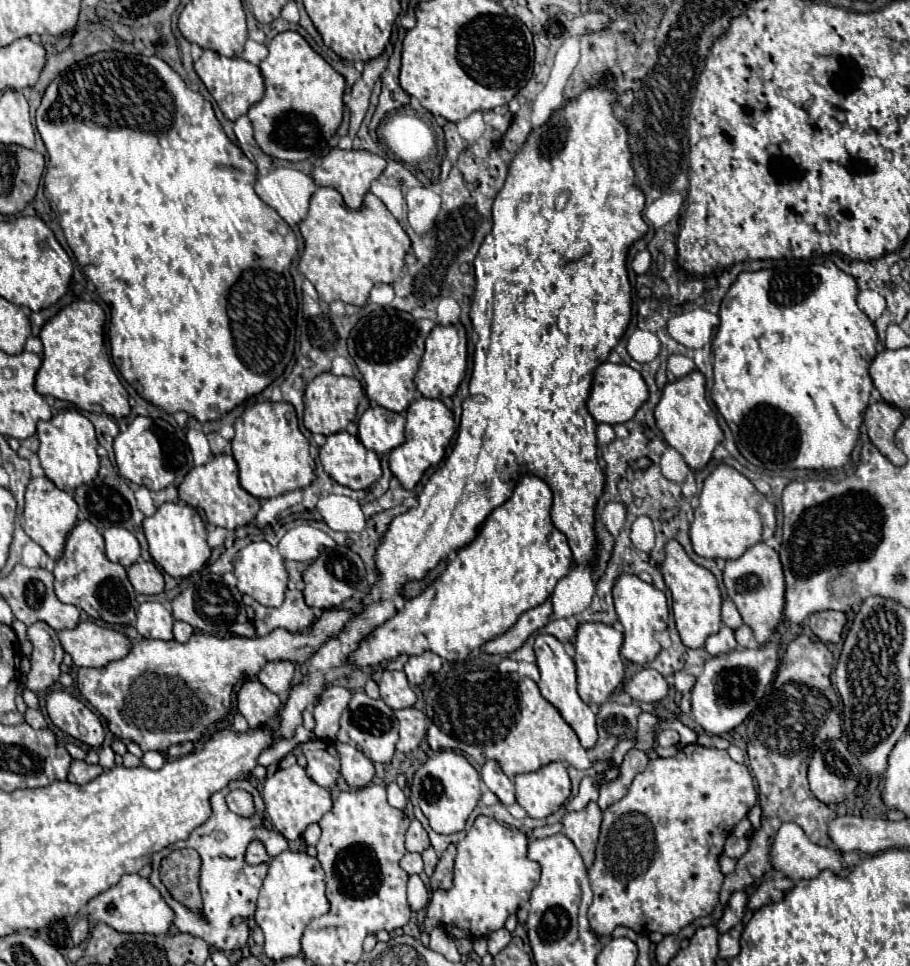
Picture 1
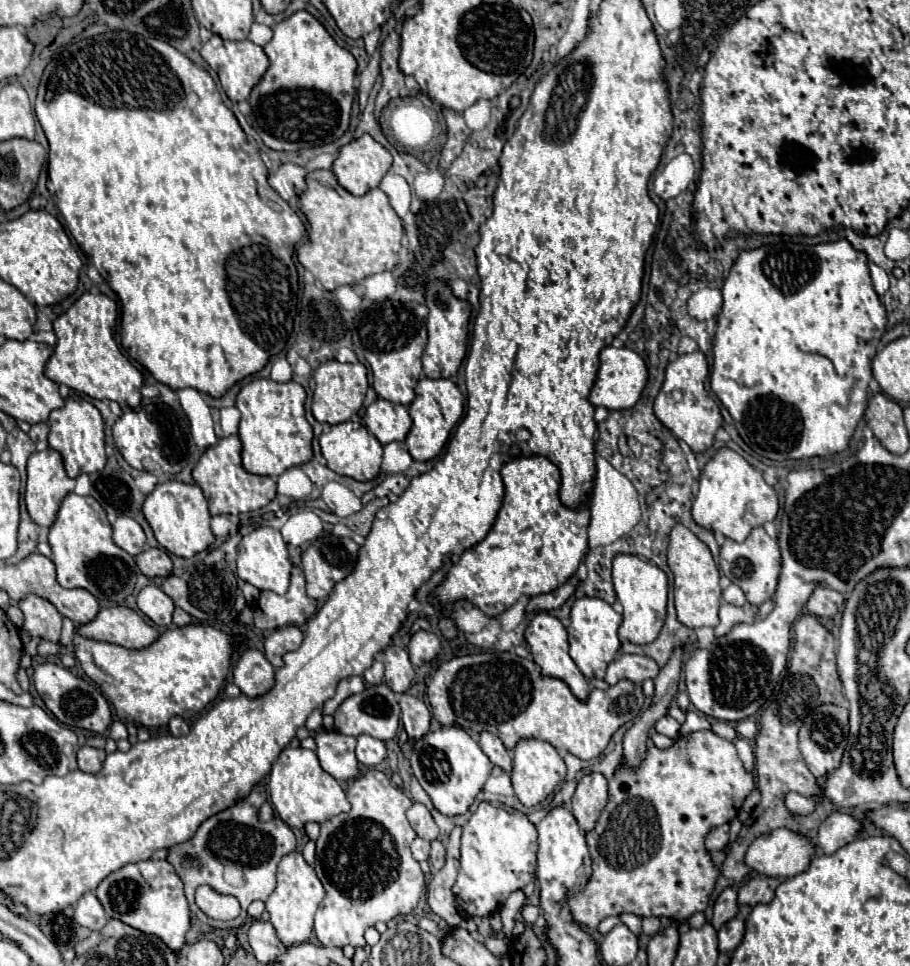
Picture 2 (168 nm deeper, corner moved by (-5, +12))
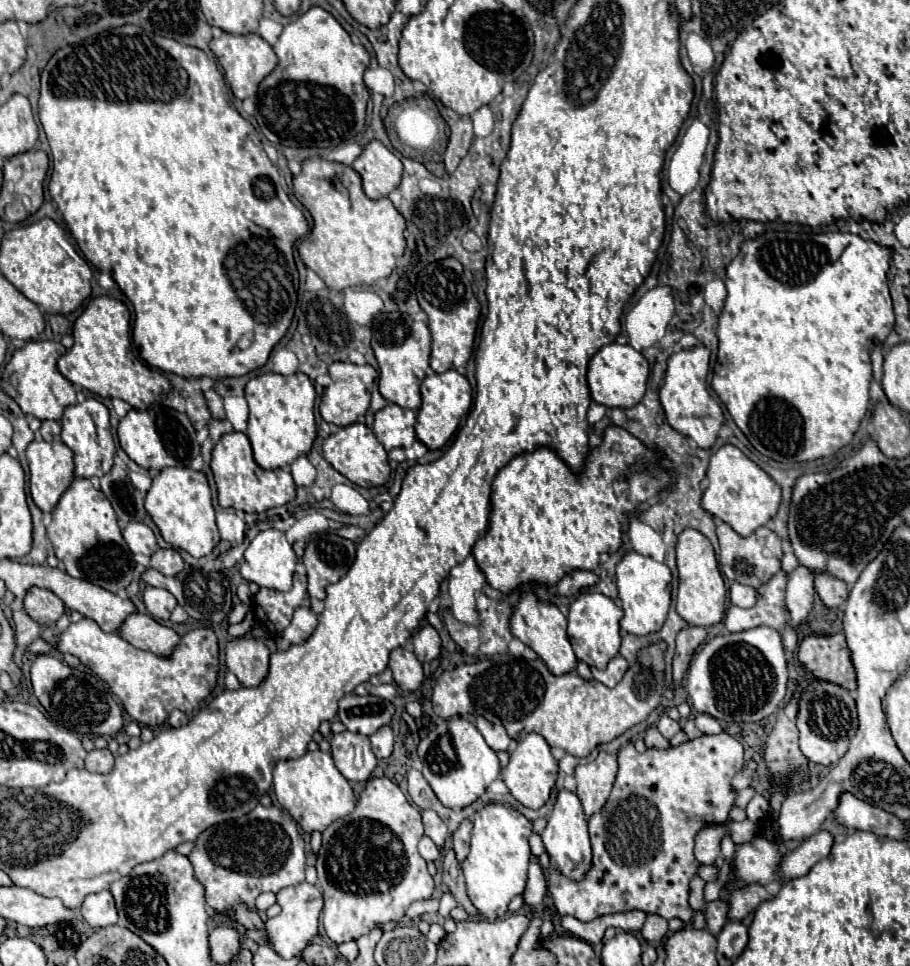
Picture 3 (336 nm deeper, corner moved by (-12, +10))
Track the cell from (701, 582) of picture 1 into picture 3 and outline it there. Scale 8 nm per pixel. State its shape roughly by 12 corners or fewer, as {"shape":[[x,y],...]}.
{"shape":[[710,540],[676,542],[678,614],[710,628],[724,618],[726,588]]}

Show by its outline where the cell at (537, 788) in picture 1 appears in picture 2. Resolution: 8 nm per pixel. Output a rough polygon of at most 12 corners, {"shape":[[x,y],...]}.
{"shape":[[543,740],[513,750],[511,782],[525,806],[545,802],[567,766]]}

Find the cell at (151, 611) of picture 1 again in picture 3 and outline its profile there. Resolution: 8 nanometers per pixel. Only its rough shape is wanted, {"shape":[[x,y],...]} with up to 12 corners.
{"shape":[[146,586],[144,604],[152,616],[168,620],[176,598],[164,588]]}

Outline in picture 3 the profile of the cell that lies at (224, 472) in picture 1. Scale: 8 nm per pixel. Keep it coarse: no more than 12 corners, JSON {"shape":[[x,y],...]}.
{"shape":[[244,432],[212,450],[218,504],[266,512],[296,498],[290,470],[260,468]]}

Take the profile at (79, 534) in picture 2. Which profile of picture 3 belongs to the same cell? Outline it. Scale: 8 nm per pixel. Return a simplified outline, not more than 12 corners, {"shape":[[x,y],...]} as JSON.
{"shape":[[74,476],[46,532],[70,576],[122,598],[132,552],[112,504]]}

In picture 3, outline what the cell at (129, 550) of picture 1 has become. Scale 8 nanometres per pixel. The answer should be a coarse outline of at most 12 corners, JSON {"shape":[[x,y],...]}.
{"shape":[[132,522],[124,540],[132,554],[152,556],[158,550],[154,532]]}

